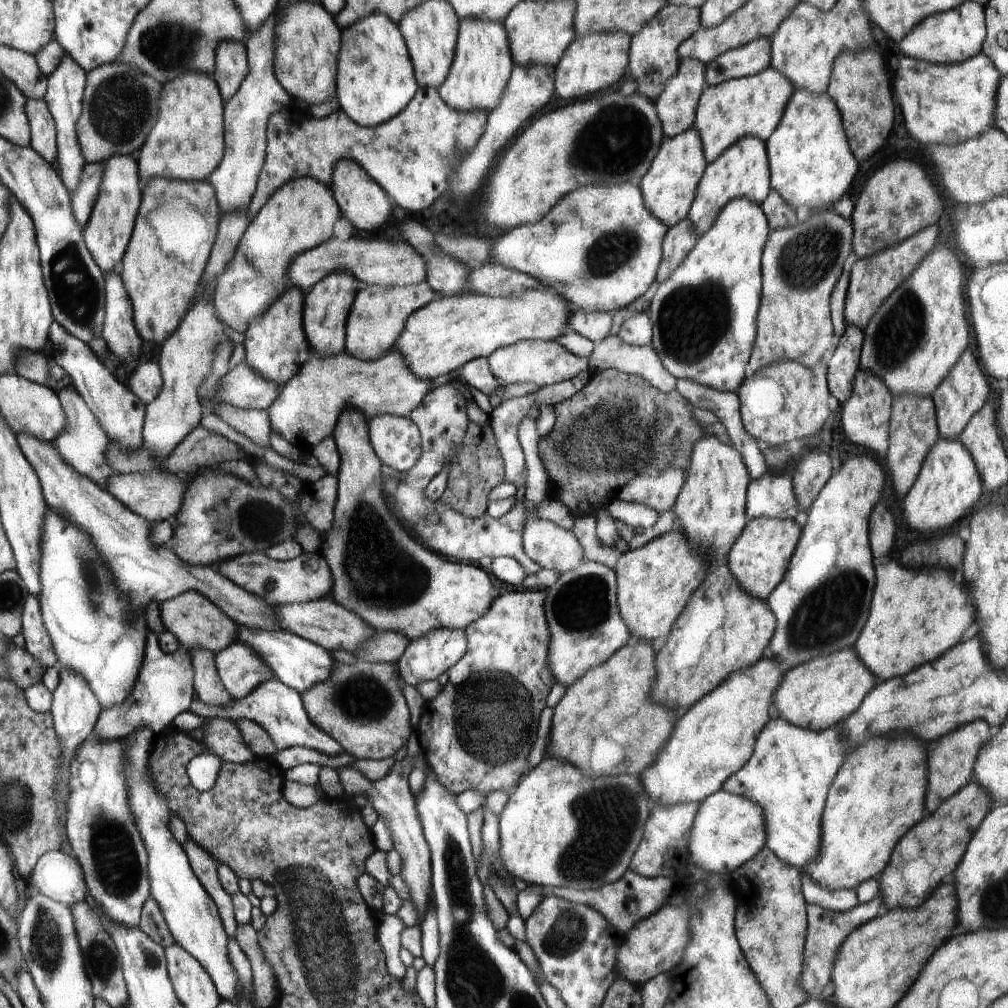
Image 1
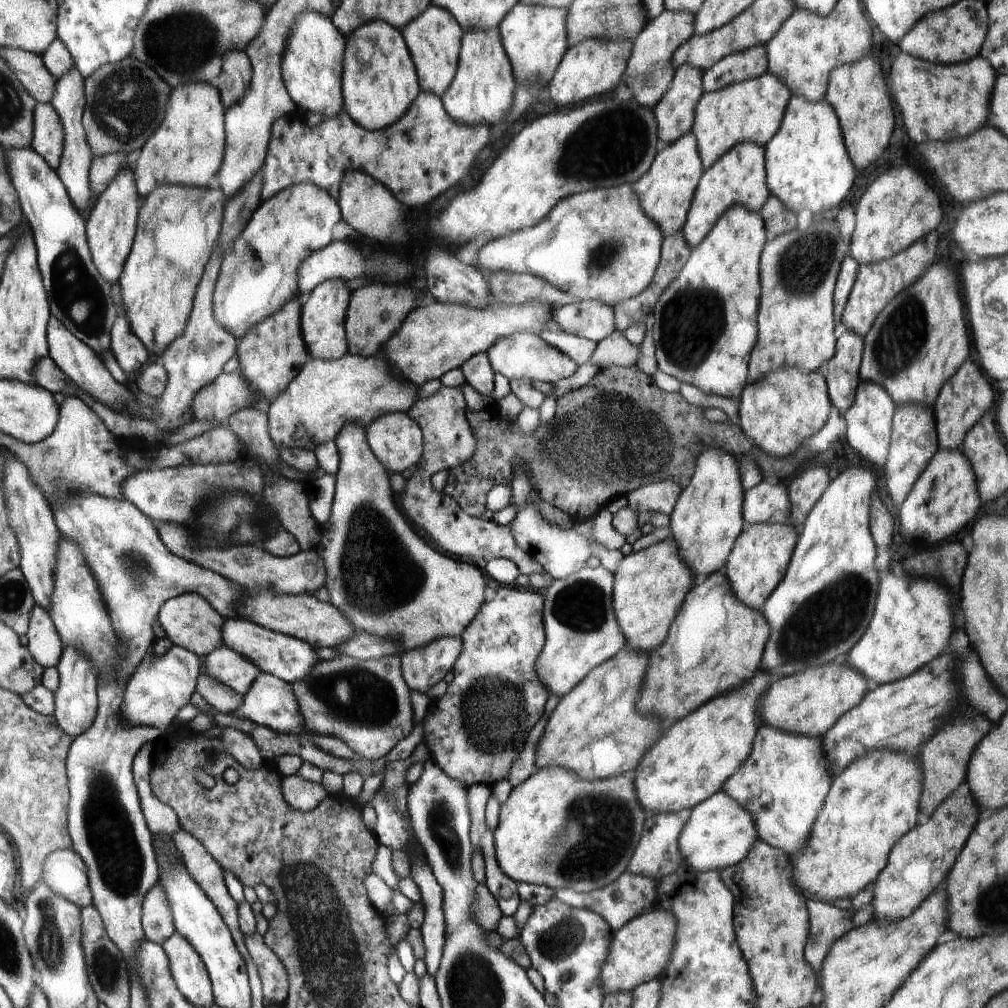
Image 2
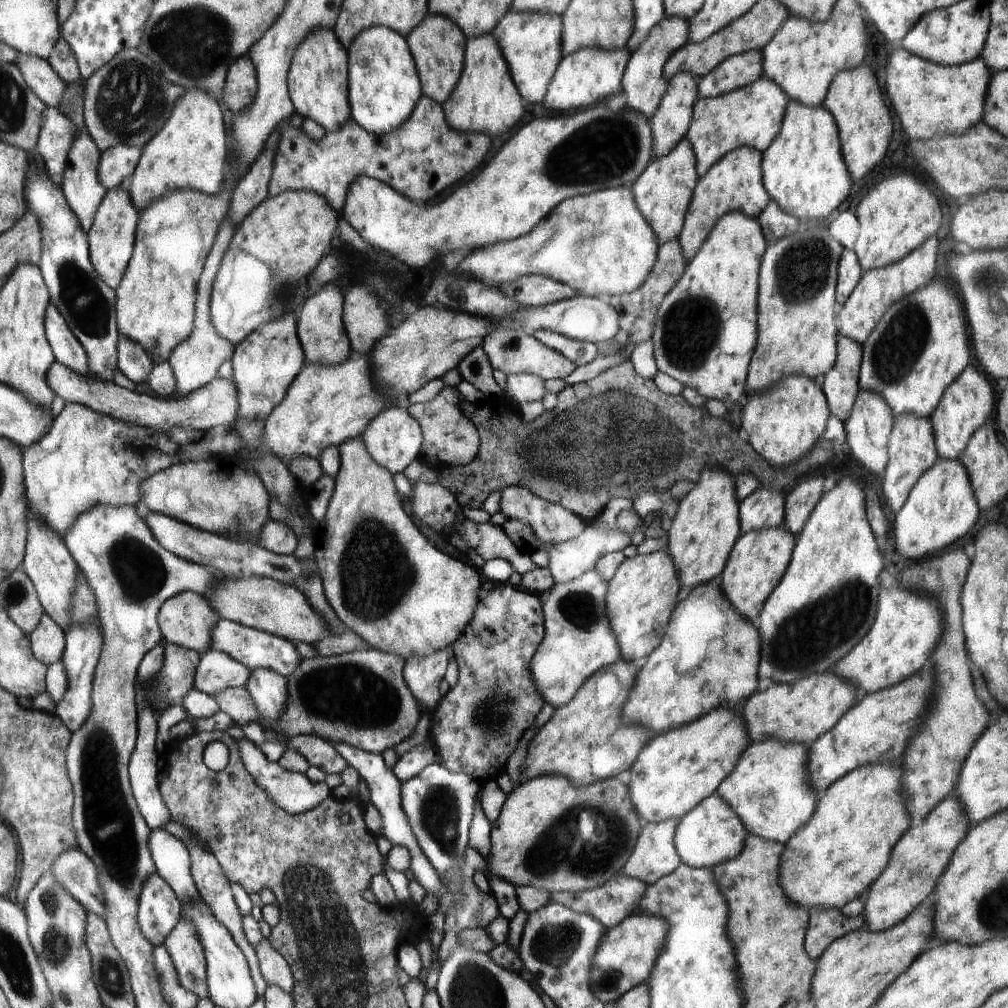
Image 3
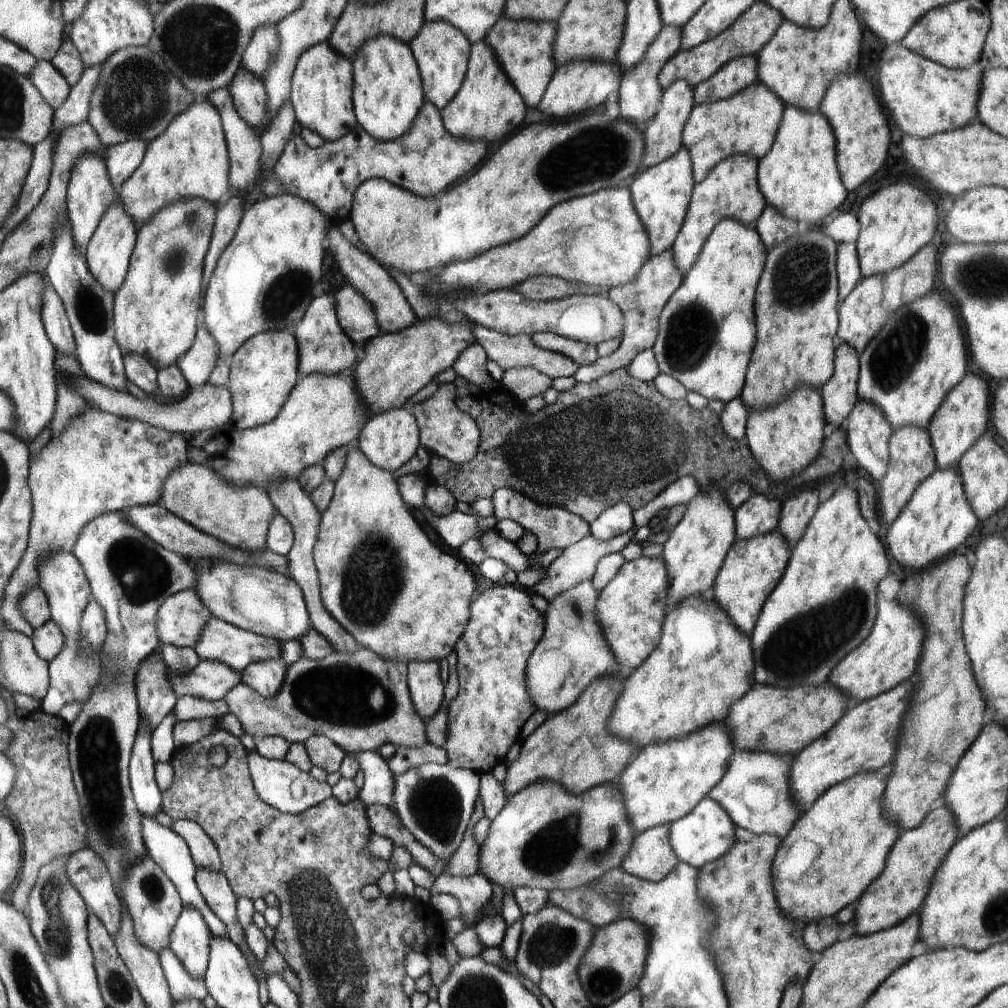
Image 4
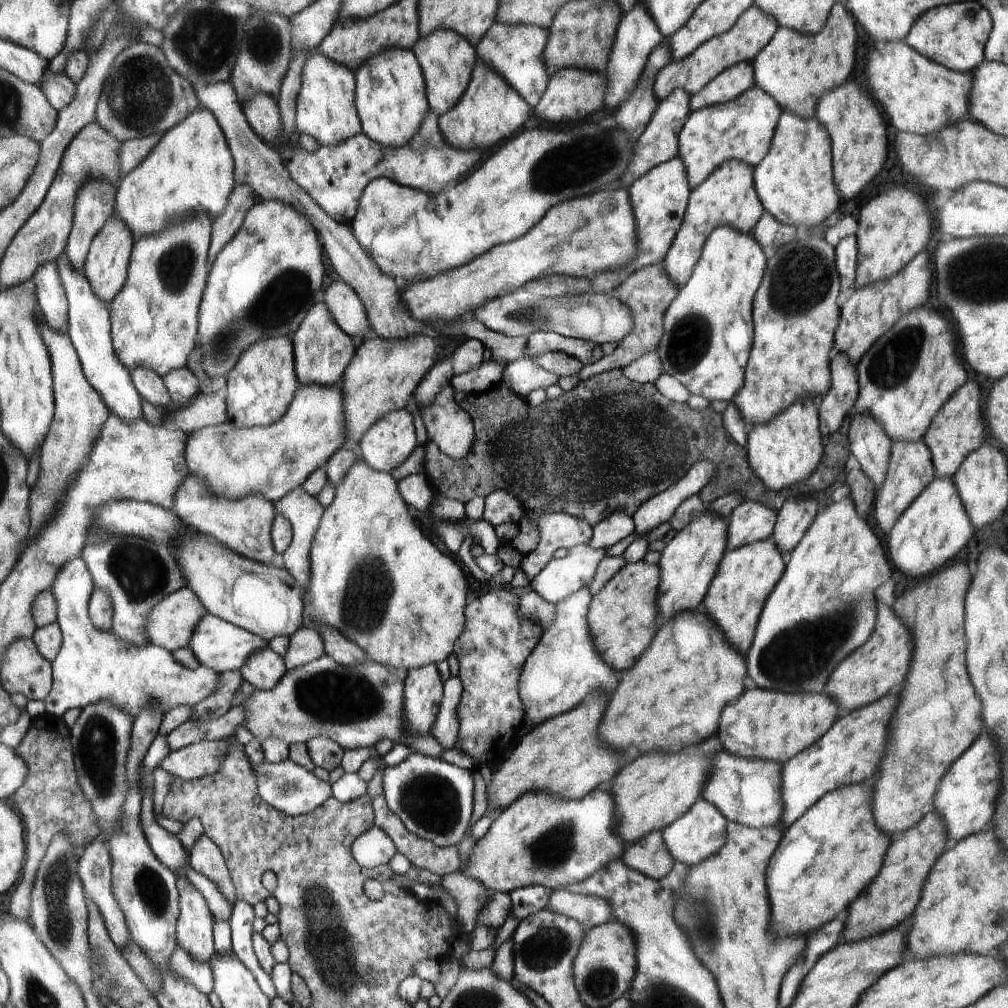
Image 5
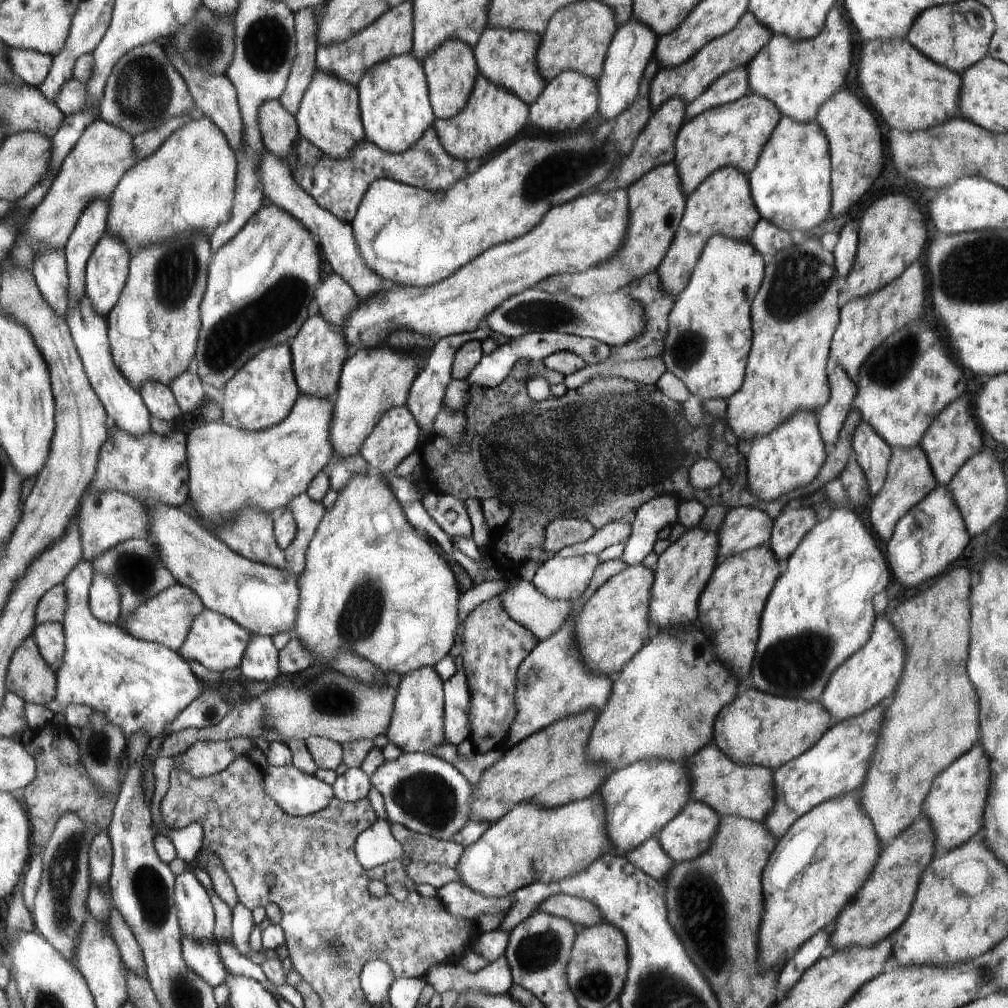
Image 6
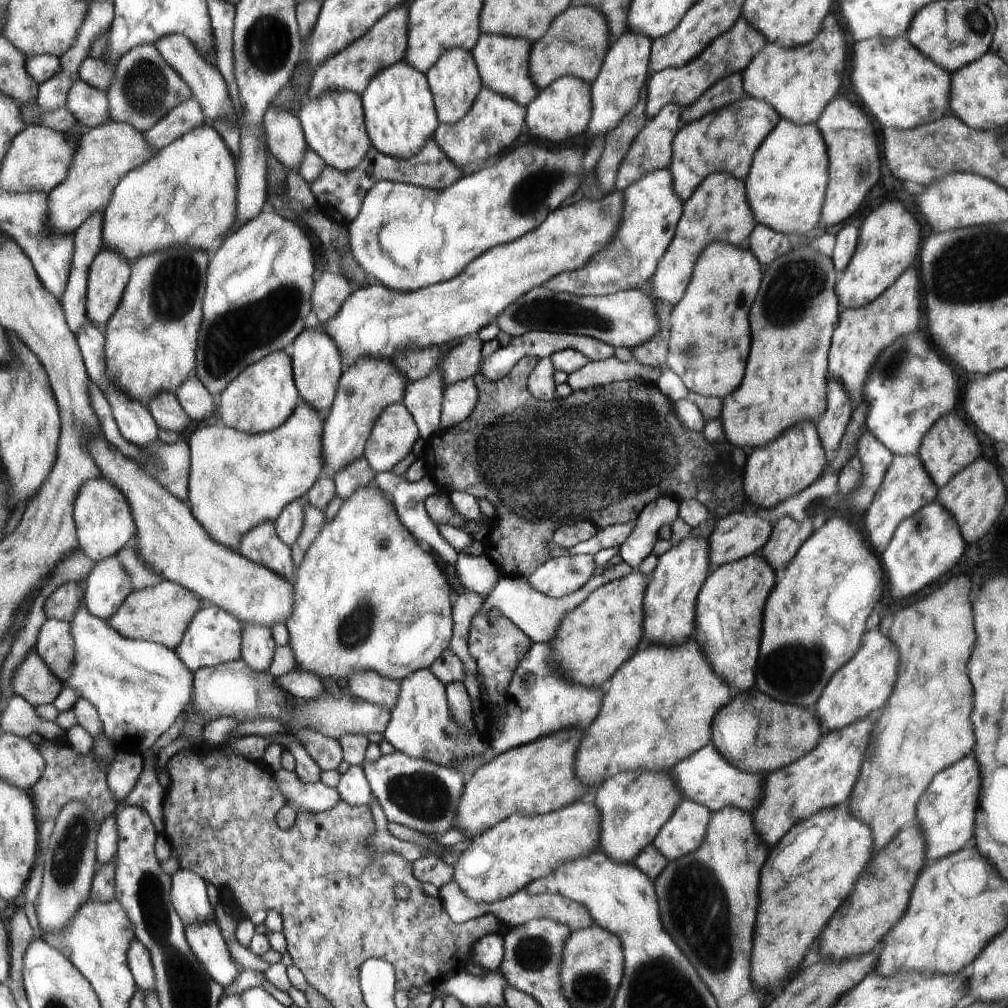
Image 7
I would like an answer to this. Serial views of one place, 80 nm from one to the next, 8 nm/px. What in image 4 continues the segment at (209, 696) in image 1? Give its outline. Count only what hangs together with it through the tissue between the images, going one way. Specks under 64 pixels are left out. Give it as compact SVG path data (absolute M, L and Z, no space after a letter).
M360 648L350 654L332 652L321 659L300 657L287 667L282 688L278 694L263 697L247 684L238 682L227 692L224 700L229 712L240 721L244 733L254 739L267 736L282 737L289 744L306 742L312 735L329 737L346 753L362 751L379 751L386 742L403 747L424 747L430 743L426 740L427 728L416 712L411 696L408 696L410 685L407 683L408 668L406 663L384 659L370 649Z

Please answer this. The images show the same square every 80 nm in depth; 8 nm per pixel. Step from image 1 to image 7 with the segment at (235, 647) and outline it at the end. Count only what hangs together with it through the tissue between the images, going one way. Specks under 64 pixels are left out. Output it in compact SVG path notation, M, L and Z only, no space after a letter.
M84 602L81 603L79 611L76 611L70 625L72 638L75 640L75 663L66 680L68 688L76 690L80 697L83 696L96 707L104 724L105 736L116 747L140 753L148 752L191 702L194 673L186 668L174 650L152 641L125 637L116 632L107 621L90 614Z

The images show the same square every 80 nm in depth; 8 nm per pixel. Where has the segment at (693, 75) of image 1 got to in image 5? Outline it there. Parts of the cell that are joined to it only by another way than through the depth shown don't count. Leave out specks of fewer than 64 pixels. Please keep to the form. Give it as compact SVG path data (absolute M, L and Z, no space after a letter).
M682 89L671 92L664 100L658 102L649 126L639 136L638 142L634 145L634 158L626 170L626 174L620 178L621 186L628 188L635 180L642 178L651 168L658 167L659 164L667 163L676 158L679 154L679 137L682 134L684 120L690 114L691 106L688 106L688 93Z

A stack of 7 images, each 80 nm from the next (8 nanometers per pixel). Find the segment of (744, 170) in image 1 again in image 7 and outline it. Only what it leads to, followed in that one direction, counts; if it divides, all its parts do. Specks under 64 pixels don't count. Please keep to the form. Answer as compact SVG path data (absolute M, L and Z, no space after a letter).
M711 173L699 184L692 198L683 203L683 214L675 231L674 242L660 260L658 270L650 280L653 296L660 302L675 307L687 292L695 262L706 245L722 241L736 247L745 246L751 232L758 226L747 200L746 181L730 173Z

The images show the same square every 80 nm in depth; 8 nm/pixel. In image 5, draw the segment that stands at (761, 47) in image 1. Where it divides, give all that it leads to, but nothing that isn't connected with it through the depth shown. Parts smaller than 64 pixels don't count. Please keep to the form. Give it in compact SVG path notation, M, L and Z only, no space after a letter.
M751 61L736 63L728 67L722 74L712 79L702 91L691 98L692 112L704 107L715 107L717 104L730 103L738 99L755 84L755 70Z

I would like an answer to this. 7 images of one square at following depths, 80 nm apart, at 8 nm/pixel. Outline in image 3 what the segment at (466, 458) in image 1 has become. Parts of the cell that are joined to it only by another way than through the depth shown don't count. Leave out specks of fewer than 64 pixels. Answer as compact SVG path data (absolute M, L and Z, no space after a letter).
M630 360L605 370L592 380L568 385L557 394L555 408L544 411L532 422L525 421L512 402L505 392L499 390L493 395L484 395L475 403L464 397L459 402L460 410L477 428L479 451L467 465L438 466L437 484L451 489L461 506L482 508L483 502L494 491L500 492L516 485L560 505L590 524L606 508L611 498L624 497L635 501L641 494L651 493L658 488L674 487L676 480L687 480L692 486L695 485L704 462L706 468L722 468L734 478L740 472L751 474L759 480L760 486L778 493L790 494L790 486L796 486L796 468L774 470L770 462L755 451L742 431L732 427L730 416L716 419L705 406L692 406L682 394L672 396L660 392L659 387L654 386L653 379L645 379L635 371Z

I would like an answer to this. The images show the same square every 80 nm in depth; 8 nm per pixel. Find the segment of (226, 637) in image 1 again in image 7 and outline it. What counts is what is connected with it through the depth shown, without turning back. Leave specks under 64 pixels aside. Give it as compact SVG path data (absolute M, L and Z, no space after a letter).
M164 579L154 587L132 591L109 618L108 624L116 632L130 639L152 641L174 650L183 640L194 616L202 610L202 605L198 595Z

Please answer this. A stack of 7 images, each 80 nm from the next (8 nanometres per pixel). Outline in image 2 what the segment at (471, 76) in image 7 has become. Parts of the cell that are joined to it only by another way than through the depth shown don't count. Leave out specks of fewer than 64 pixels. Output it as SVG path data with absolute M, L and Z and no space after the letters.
M431 4L418 19L404 27L402 33L414 58L422 91L435 93L441 98L451 86L457 71L461 38L465 33L463 27L447 9Z

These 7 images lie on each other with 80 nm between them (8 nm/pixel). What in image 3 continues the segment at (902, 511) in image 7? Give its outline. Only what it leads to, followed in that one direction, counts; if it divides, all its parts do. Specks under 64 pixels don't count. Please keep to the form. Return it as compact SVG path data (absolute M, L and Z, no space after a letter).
M904 415L893 422L887 444L888 462L882 476L882 492L890 506L890 514L896 514L906 502L916 481L939 459L930 417L921 419L914 415Z

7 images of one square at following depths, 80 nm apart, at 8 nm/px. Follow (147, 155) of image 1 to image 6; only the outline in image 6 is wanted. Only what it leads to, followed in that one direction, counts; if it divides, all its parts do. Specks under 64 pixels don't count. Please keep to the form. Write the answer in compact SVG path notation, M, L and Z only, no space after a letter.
M208 117L193 119L175 131L158 151L138 161L123 175L122 182L109 200L107 232L120 239L130 255L135 255L141 248L161 245L176 237L172 220L178 212L182 218L186 218L186 226L190 230L190 236L181 238L207 237L209 240L220 225L231 219L235 200L234 186L238 186L236 174L239 174L239 164L236 164L234 149L226 139L223 131Z

